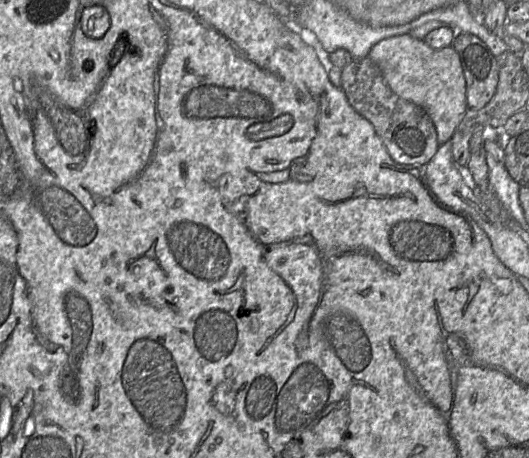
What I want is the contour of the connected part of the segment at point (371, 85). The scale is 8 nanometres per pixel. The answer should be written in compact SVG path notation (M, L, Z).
M367 56L353 59L341 71L341 89L350 105L373 126L390 157L401 165L427 165L436 154L437 132L421 107L396 95L385 83L379 67Z

